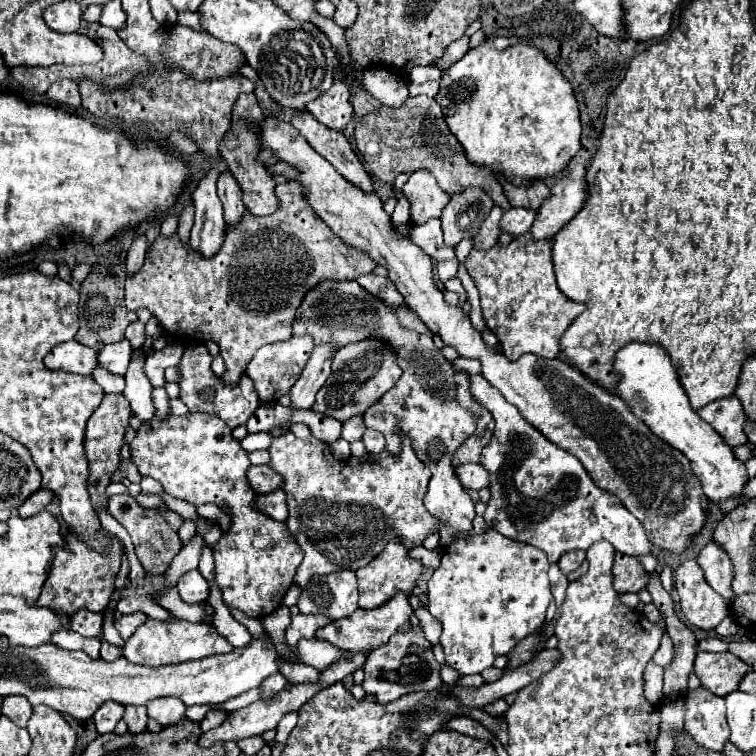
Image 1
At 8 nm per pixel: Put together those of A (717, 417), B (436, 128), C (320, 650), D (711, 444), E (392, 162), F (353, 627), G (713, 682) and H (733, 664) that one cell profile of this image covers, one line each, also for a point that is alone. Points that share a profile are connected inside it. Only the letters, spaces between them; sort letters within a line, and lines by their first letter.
A
B E
C
D
F
G H

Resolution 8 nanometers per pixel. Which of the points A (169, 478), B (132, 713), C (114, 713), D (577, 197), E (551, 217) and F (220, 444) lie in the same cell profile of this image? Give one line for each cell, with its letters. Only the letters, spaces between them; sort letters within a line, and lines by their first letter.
A F
B
C
D E

